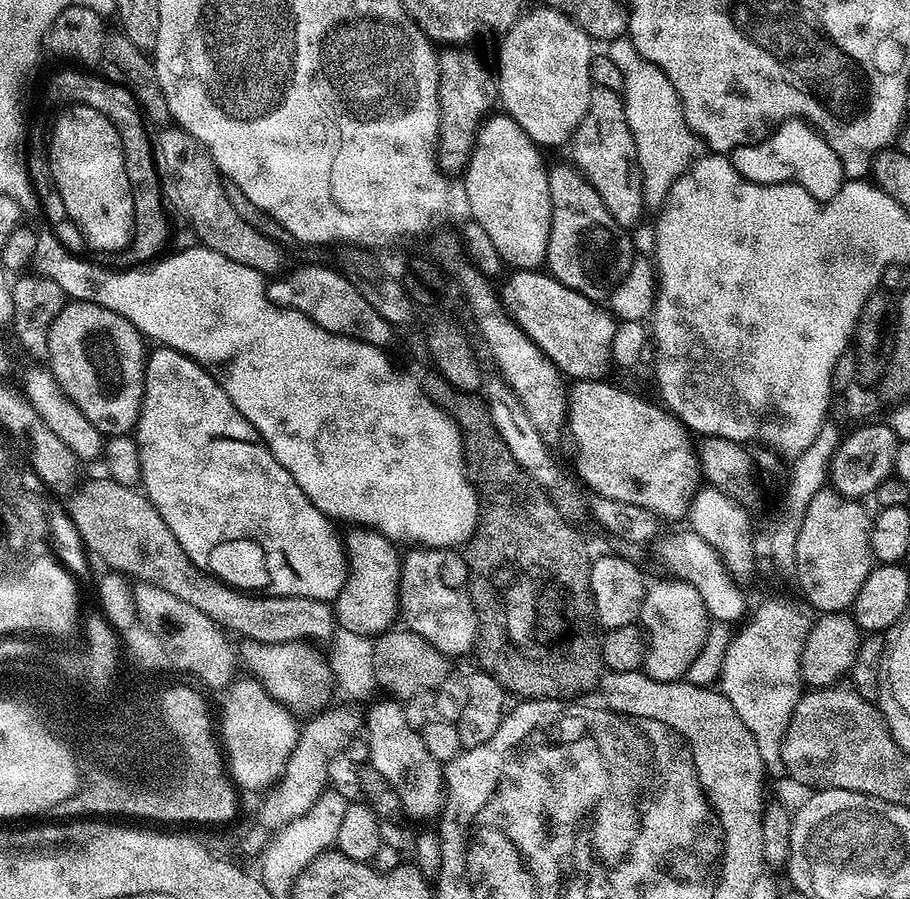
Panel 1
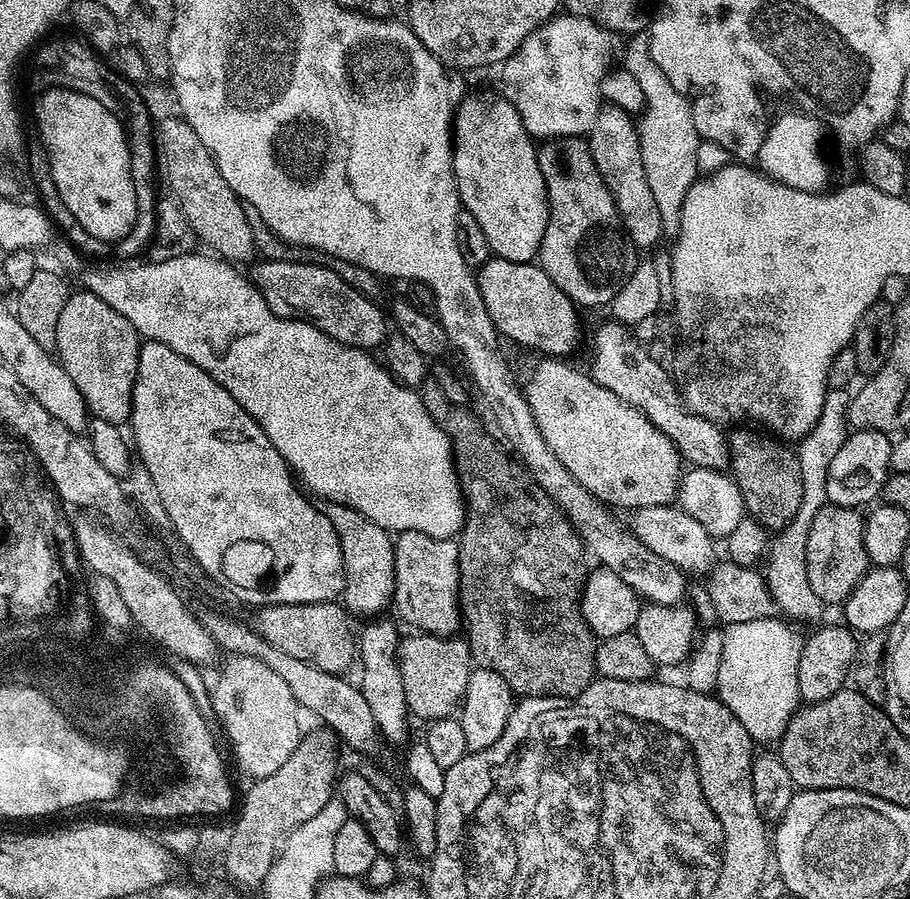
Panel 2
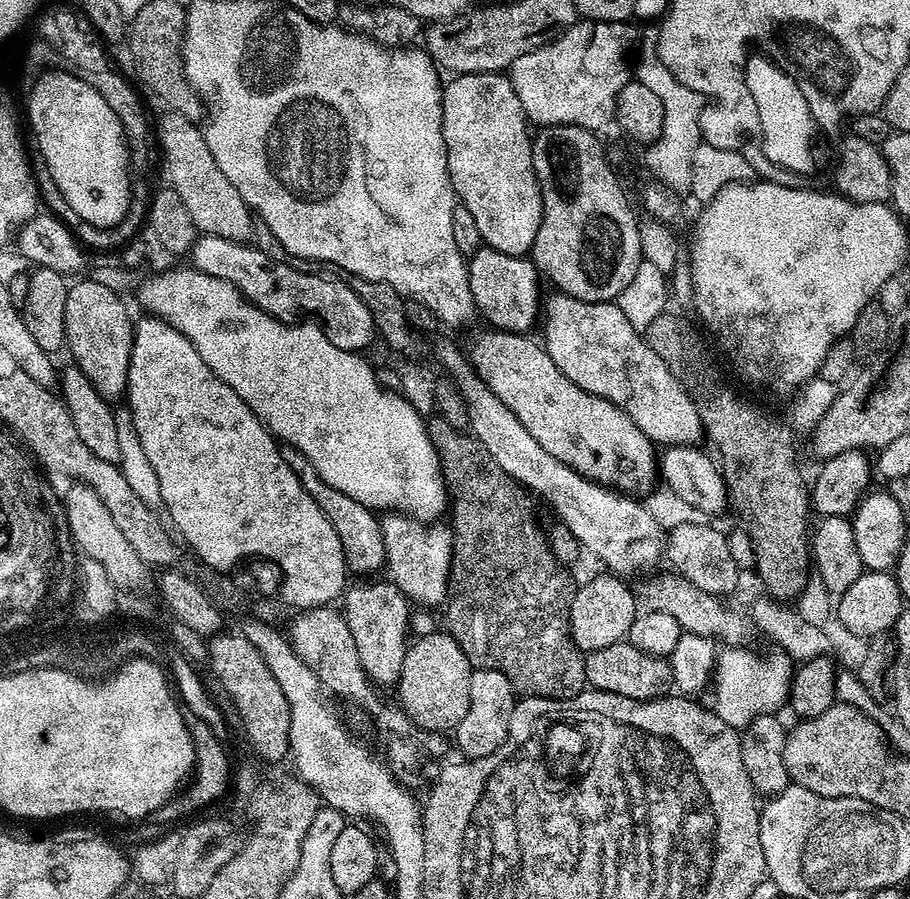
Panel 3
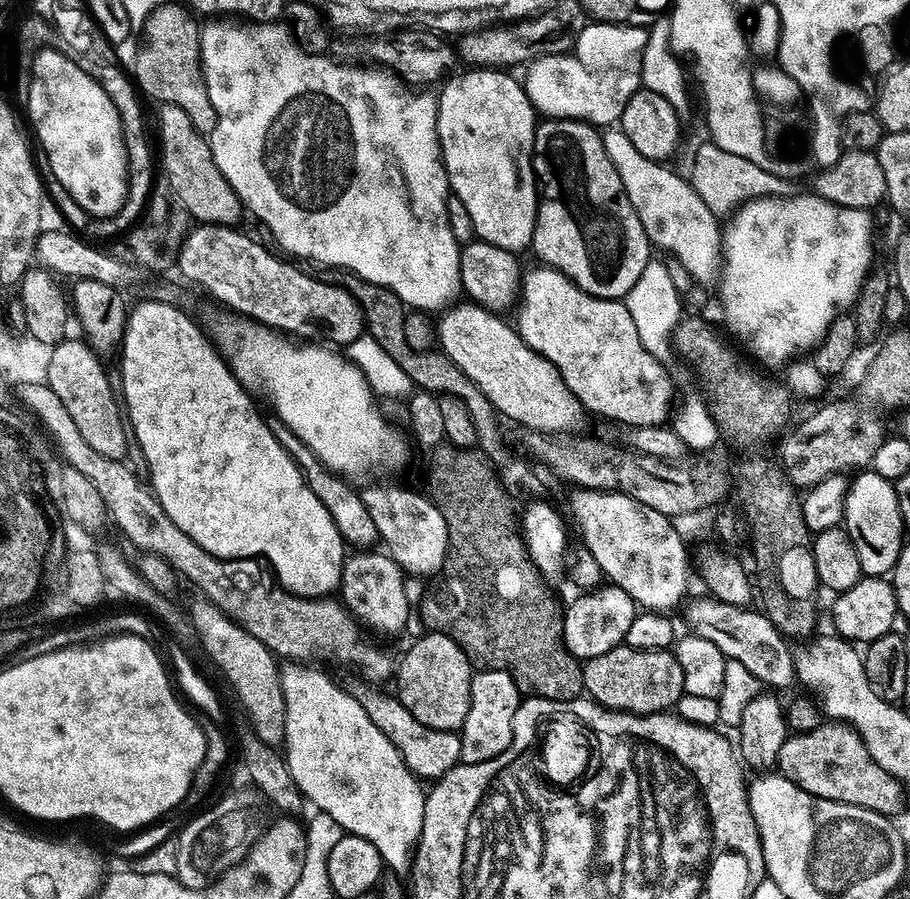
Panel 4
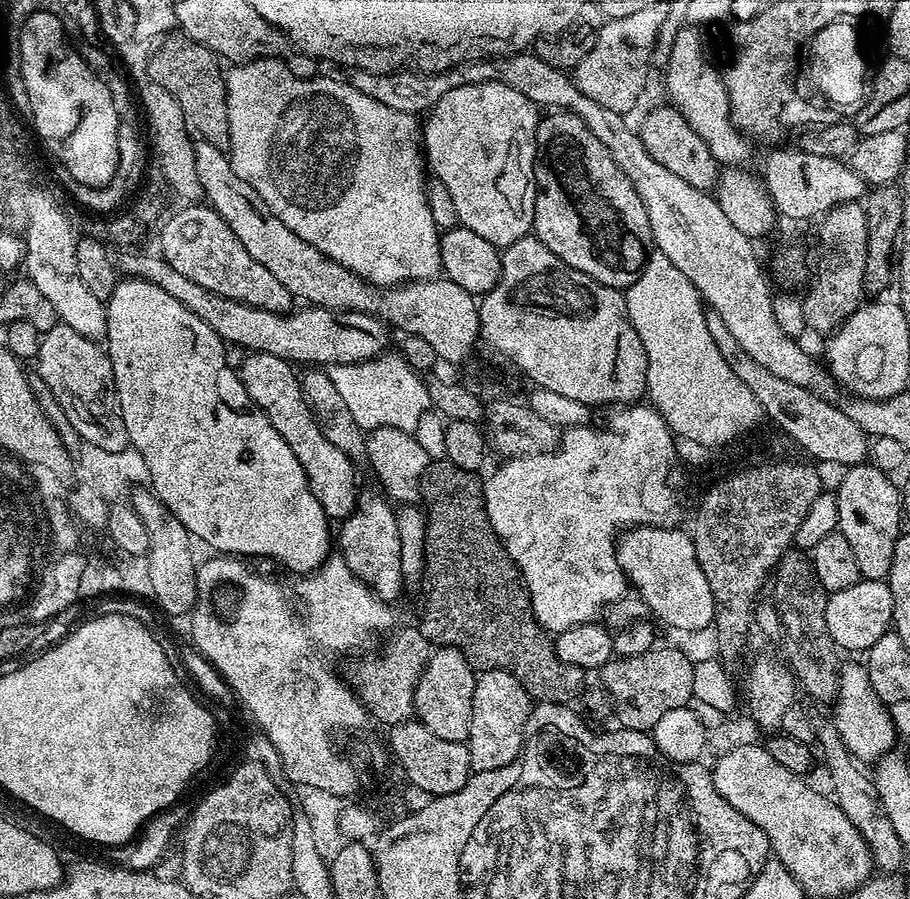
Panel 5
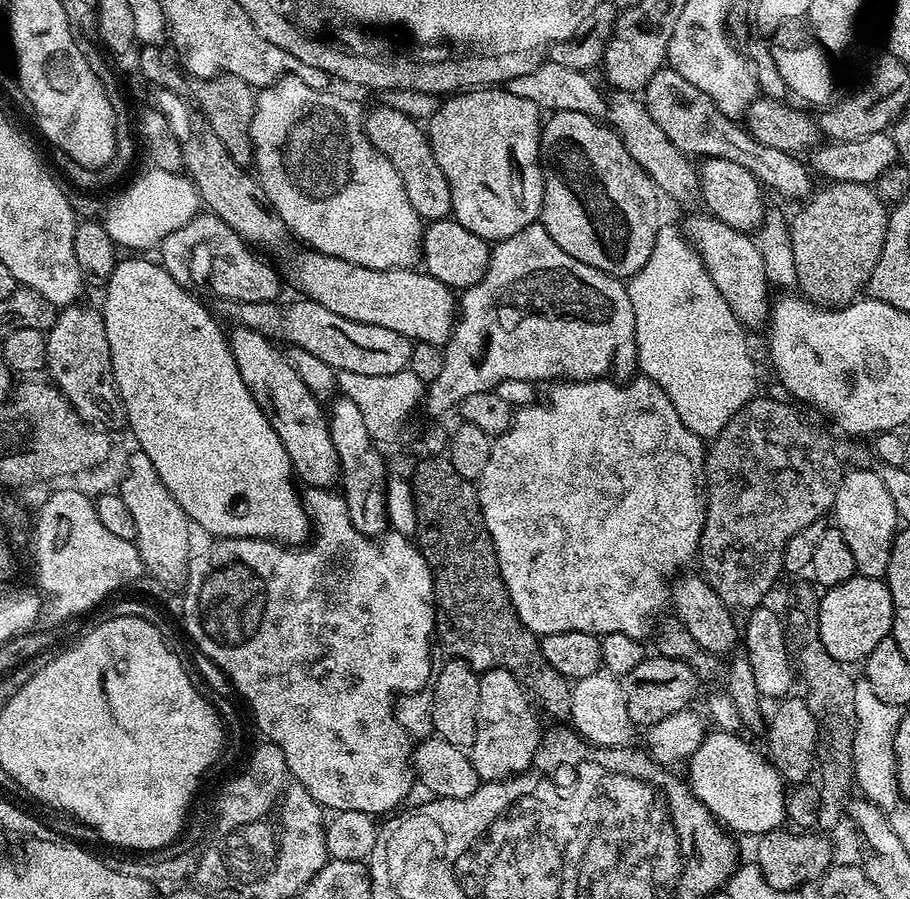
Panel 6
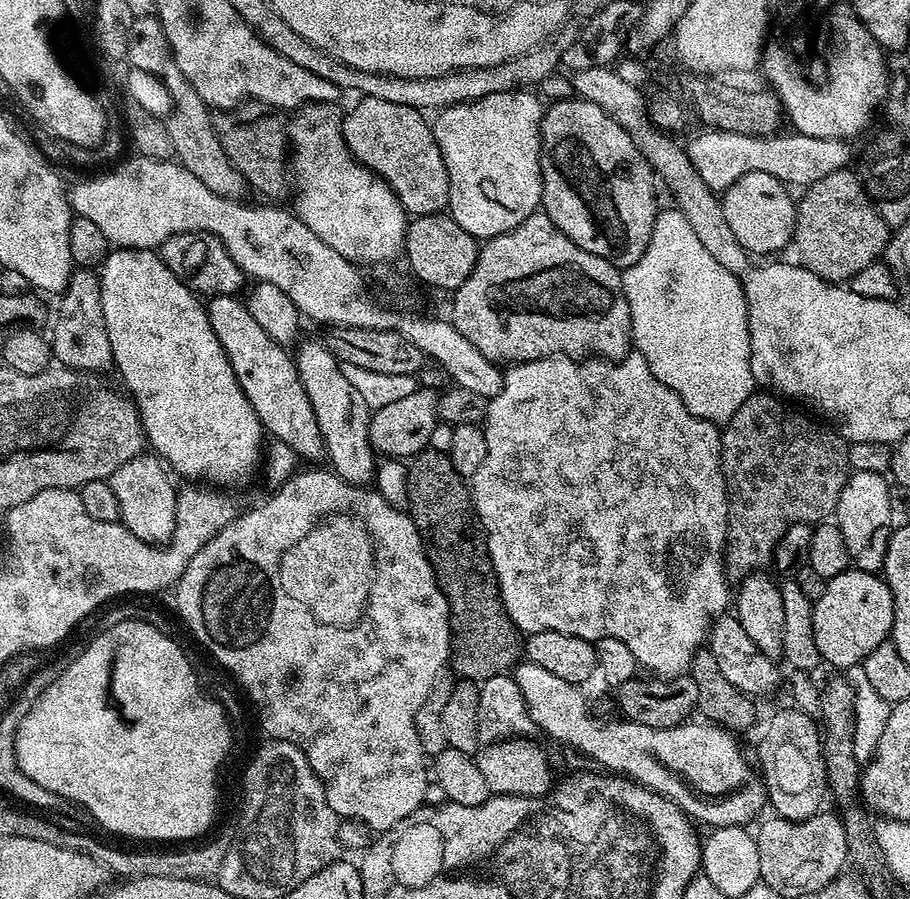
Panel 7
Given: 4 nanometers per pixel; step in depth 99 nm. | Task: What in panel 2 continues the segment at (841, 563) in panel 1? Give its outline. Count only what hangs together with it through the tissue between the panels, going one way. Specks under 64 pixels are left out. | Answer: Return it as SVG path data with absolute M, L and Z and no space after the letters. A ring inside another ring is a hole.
M826 503L810 522L806 538L805 568L809 584L825 605L843 605L858 586L861 578L870 571L870 561L864 541L864 516L855 508Z

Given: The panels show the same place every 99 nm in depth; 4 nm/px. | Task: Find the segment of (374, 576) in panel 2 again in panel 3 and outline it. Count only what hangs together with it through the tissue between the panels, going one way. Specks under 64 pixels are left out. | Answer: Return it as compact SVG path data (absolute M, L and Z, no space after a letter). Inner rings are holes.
M285 447L283 449L284 461L294 470L294 474L299 476L306 494L318 502L318 510L326 514L330 526L334 526L334 534L338 534L338 542L342 542L342 554L348 567L349 573L358 575L360 578L368 578L385 567L386 564L386 542L382 538L380 529L380 516L375 511L362 502L354 502L347 494L342 494L342 490L334 490L334 486L326 486L322 478L310 466L310 462L302 455L297 448Z

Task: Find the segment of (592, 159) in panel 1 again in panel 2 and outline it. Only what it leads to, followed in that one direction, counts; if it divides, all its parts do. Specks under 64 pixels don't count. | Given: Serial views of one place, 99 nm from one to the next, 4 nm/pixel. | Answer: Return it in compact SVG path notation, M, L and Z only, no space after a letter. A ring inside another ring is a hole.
M601 107L597 120L588 131L586 139L590 154L594 158L594 166L598 166L598 174L602 174L614 198L628 239L640 250L654 247L659 242L660 236L665 235L664 222L655 206L650 185L646 182L637 121L629 113L617 108Z

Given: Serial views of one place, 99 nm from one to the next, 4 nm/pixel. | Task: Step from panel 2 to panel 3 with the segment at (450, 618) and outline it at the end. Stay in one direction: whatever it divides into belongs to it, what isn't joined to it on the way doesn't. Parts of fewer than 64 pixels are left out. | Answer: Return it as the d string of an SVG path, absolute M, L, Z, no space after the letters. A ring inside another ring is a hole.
M403 514L380 516L382 538L386 542L386 572L391 583L411 603L434 608L447 599L448 575L452 569L452 529L440 522L415 520Z

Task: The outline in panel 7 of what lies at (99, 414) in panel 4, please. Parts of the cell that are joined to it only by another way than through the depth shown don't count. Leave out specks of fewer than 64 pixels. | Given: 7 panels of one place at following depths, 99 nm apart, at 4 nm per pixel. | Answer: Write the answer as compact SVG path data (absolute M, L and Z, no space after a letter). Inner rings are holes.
M76 268L59 300L60 313L56 316L56 325L50 331L55 363L79 372L107 373L107 368L113 367L112 347L110 334L106 330L106 318L102 314L99 275L91 268Z

